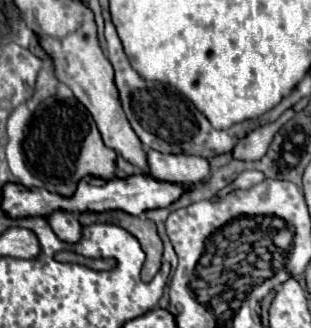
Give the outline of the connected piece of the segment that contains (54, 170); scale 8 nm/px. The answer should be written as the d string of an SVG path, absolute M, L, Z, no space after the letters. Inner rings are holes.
M59 90L39 104L27 122L21 150L29 170L47 184L77 184L83 176L115 176L117 154L103 144L93 118L69 90Z

